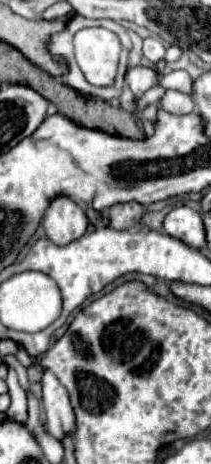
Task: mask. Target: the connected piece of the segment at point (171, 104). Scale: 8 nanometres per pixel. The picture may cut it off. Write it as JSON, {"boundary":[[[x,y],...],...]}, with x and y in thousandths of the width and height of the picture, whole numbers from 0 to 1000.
{"boundary":[[[782,198],[773,203],[773,237],[820,241],[820,246],[905,246],[915,241],[915,216],[896,203],[867,198]]]}

